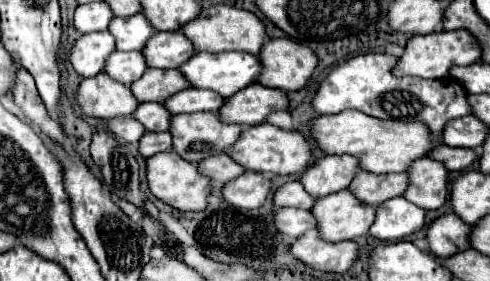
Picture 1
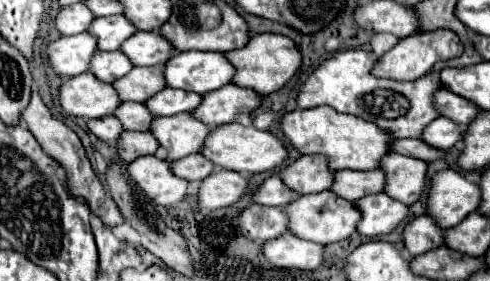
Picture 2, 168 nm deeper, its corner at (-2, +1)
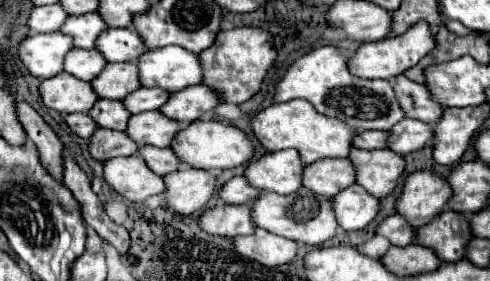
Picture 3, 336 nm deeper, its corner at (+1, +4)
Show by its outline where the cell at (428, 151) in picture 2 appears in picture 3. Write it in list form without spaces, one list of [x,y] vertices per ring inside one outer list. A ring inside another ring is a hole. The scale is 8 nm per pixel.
[[[362,131],[354,139],[354,147],[358,149],[386,149],[388,147],[388,131]]]

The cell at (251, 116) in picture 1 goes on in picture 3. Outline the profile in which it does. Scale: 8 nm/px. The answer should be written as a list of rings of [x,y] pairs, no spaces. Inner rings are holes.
[[[194,85],[186,87],[184,91],[172,93],[168,101],[170,103],[166,103],[160,111],[170,119],[178,119],[188,125],[192,121],[198,121],[204,113],[214,111],[222,103],[222,97],[216,95],[212,87]]]

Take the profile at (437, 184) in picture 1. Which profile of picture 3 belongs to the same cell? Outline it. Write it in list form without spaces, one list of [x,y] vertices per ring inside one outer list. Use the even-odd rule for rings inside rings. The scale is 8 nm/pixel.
[[[354,149],[350,151],[350,161],[356,167],[358,185],[362,185],[368,193],[372,193],[378,199],[394,193],[406,169],[404,157],[388,149]]]

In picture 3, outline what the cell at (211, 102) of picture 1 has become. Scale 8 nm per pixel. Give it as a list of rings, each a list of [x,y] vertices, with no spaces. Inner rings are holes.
[[[140,87],[134,93],[130,93],[122,103],[130,113],[142,113],[142,111],[154,111],[160,109],[168,101],[170,93],[162,89],[152,87]]]

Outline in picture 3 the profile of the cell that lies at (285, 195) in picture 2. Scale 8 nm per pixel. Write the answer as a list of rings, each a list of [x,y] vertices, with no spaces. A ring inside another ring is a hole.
[[[234,177],[220,189],[218,195],[224,203],[246,205],[246,203],[252,203],[258,195],[262,195],[262,191],[256,191],[256,187],[250,187],[250,183],[246,183],[246,177]]]

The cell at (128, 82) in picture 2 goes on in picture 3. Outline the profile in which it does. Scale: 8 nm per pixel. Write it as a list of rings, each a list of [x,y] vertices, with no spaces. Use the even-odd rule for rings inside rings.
[[[108,63],[106,69],[92,81],[92,89],[102,99],[124,99],[136,91],[138,83],[138,65],[136,63]]]

